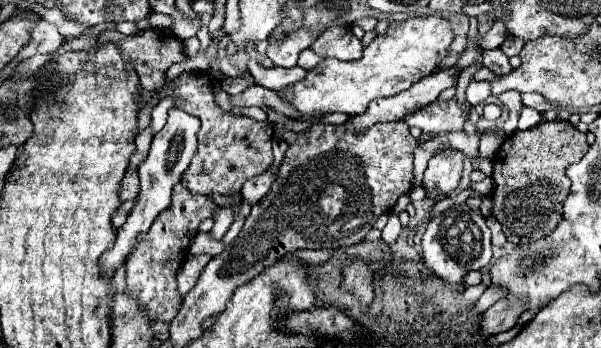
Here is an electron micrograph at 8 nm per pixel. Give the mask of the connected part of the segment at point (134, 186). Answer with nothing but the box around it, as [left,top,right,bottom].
[119,170,139,202]

